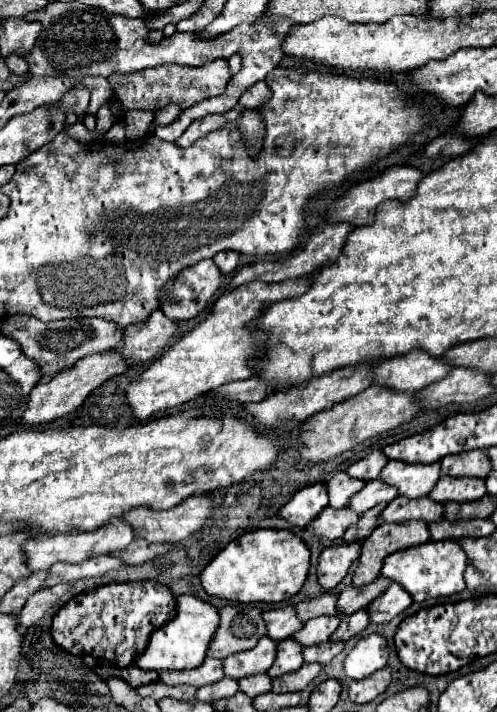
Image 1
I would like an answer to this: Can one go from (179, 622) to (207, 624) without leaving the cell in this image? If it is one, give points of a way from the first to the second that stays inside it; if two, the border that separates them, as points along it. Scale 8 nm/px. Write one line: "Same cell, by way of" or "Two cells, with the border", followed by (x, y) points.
Same cell, by way of (193, 622)

